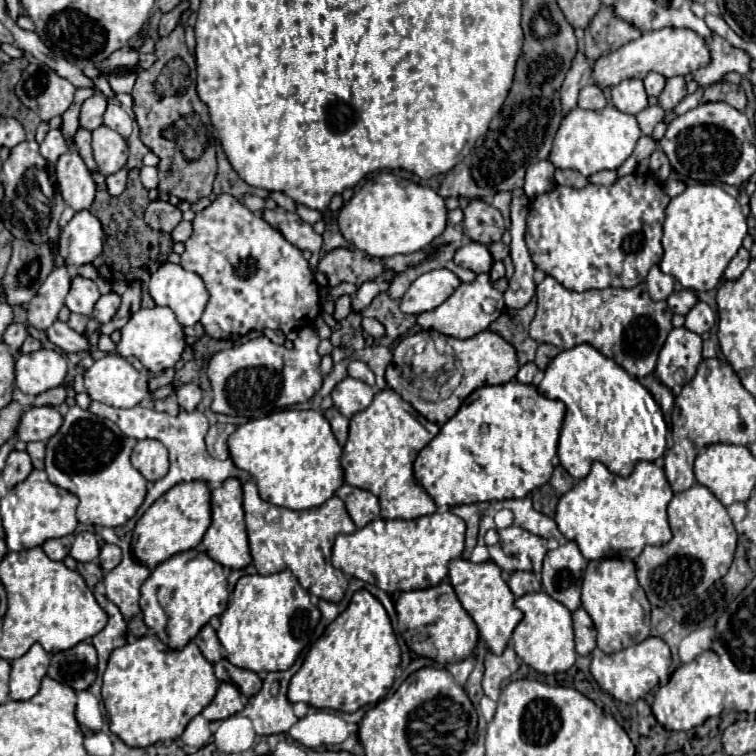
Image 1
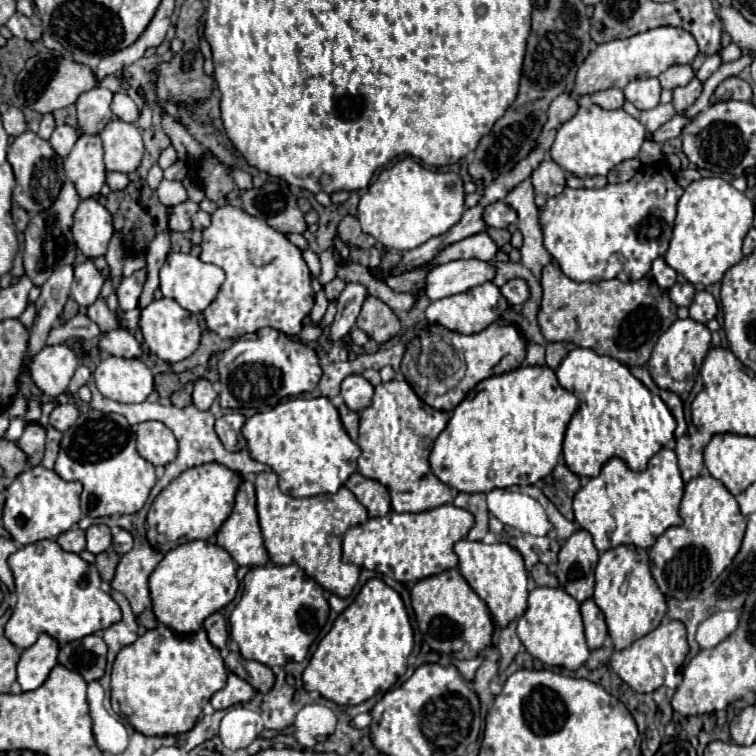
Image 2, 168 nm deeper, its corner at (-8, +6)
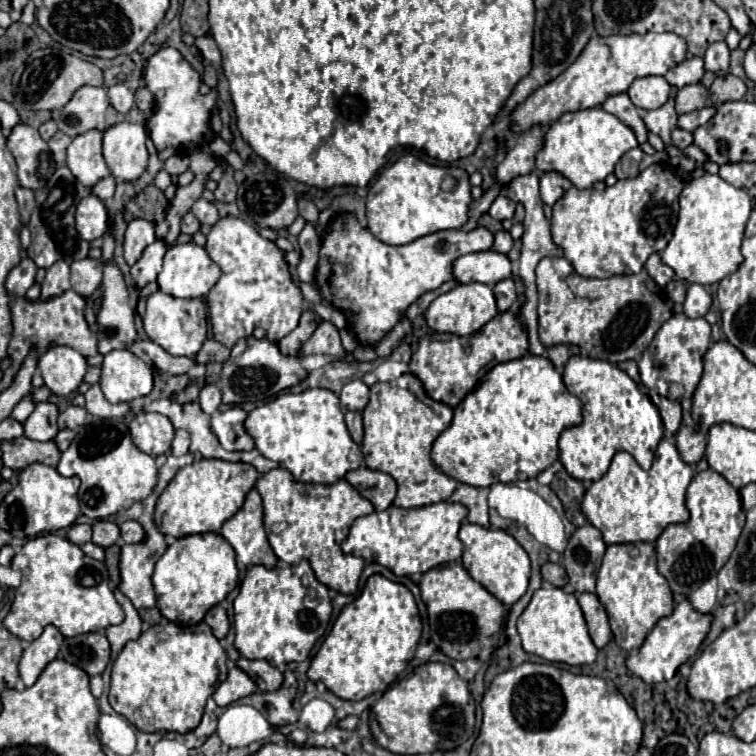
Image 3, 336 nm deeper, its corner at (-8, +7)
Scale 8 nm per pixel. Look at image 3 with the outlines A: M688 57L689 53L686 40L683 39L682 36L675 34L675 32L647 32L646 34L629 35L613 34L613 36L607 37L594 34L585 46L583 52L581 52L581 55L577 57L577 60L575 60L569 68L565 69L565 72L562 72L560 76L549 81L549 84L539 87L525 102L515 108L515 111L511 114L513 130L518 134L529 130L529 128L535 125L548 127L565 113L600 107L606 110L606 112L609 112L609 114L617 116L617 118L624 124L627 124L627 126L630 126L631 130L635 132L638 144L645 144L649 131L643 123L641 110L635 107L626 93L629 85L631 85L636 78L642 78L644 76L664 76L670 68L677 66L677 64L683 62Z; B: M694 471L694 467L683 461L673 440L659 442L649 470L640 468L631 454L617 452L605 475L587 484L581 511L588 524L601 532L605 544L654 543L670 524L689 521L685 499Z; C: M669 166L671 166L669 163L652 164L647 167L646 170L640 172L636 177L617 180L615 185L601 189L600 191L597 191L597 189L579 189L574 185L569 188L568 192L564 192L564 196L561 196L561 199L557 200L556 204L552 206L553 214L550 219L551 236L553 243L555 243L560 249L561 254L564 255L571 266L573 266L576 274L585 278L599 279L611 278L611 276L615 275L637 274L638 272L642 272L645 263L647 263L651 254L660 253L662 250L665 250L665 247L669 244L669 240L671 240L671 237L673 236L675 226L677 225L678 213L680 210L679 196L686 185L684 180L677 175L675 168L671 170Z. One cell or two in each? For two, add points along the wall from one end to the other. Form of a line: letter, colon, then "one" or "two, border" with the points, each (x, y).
A: two, border (625, 93), (623, 91), (613, 93), (600, 106)
B: one
C: one

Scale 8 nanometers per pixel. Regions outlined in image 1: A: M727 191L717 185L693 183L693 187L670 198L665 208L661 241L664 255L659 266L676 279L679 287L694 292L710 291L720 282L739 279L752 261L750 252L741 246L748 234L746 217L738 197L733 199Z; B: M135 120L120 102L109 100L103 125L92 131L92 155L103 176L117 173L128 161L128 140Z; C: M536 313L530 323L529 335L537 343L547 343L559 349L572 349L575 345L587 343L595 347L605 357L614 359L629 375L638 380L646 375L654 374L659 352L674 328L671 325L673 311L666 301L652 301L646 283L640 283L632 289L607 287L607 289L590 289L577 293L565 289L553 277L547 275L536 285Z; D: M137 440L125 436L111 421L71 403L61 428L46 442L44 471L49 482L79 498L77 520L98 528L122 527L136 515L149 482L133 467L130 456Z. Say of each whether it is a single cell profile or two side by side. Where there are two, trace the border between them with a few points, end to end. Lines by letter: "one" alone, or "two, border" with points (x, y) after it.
A: two, border (741, 247), (726, 265), (721, 277), (723, 280)
B: two, border (103, 125), (115, 130), (127, 142)
C: one
D: one

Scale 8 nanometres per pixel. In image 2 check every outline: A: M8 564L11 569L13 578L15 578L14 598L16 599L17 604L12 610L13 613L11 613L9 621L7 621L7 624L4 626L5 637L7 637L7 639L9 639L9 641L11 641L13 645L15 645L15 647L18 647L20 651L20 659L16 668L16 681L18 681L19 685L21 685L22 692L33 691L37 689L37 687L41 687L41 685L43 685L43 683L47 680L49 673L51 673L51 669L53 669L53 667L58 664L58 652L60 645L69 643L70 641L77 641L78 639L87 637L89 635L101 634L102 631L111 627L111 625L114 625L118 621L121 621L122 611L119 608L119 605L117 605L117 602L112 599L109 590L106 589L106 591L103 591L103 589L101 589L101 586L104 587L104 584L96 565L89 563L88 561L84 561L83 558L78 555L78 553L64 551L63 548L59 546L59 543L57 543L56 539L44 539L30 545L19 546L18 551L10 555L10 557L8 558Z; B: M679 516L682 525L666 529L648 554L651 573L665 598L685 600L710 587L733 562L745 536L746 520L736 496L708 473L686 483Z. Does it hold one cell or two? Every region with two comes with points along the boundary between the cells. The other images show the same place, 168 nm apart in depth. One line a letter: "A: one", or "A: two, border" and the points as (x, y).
A: two, border (59, 645), (48, 633), (43, 632), (33, 644), (20, 651)
B: one

